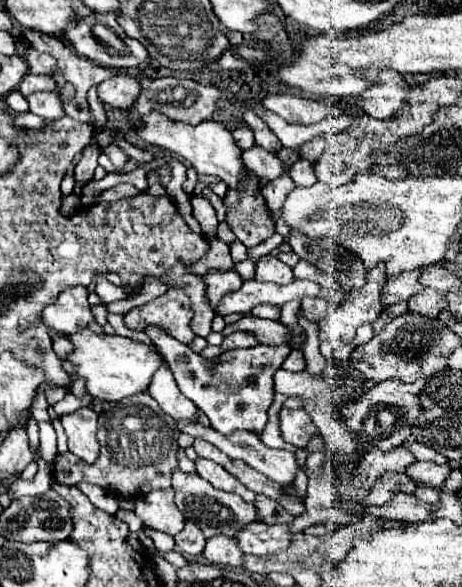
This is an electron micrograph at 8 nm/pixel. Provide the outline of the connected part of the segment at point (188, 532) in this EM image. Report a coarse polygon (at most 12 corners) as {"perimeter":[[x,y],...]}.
{"perimeter":[[194,522],[176,534],[176,550],[202,554],[206,538]]}

